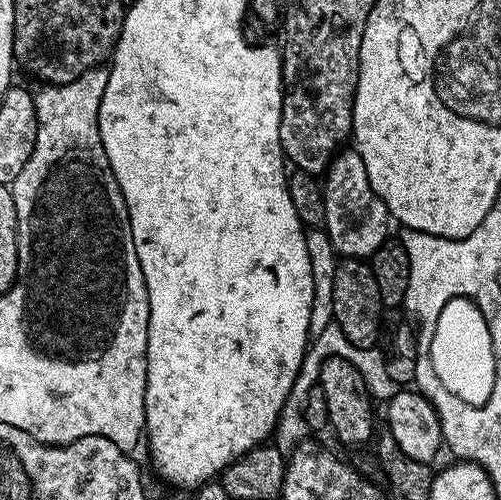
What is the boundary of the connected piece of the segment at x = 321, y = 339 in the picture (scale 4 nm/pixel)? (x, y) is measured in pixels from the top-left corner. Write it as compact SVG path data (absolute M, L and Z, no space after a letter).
M334 321L325 327L324 331L308 344L307 353L302 359L301 371L298 372L297 379L294 381L293 390L287 396L285 407L281 411L279 421L275 425L275 432L273 434L273 441L277 448L285 455L290 454L291 450L302 441L308 440L309 430L306 425L305 415L303 409L306 404L306 398L310 389L316 386L319 382L321 364L331 357L345 358L351 363L353 367L357 368L358 373L362 377L362 381L367 387L370 396L382 402L388 402L401 391L401 386L393 382L389 376L389 371L385 368L385 361L382 350L380 348L359 348L350 343L348 337L342 331L339 324Z

